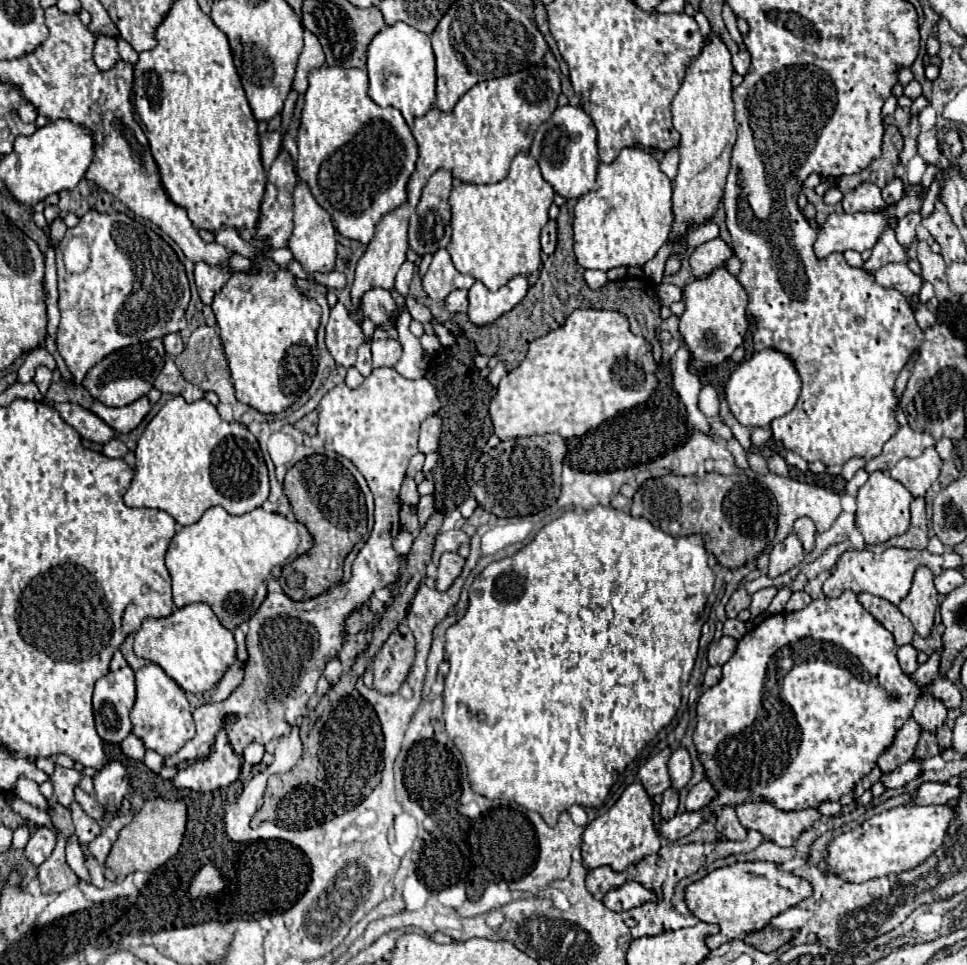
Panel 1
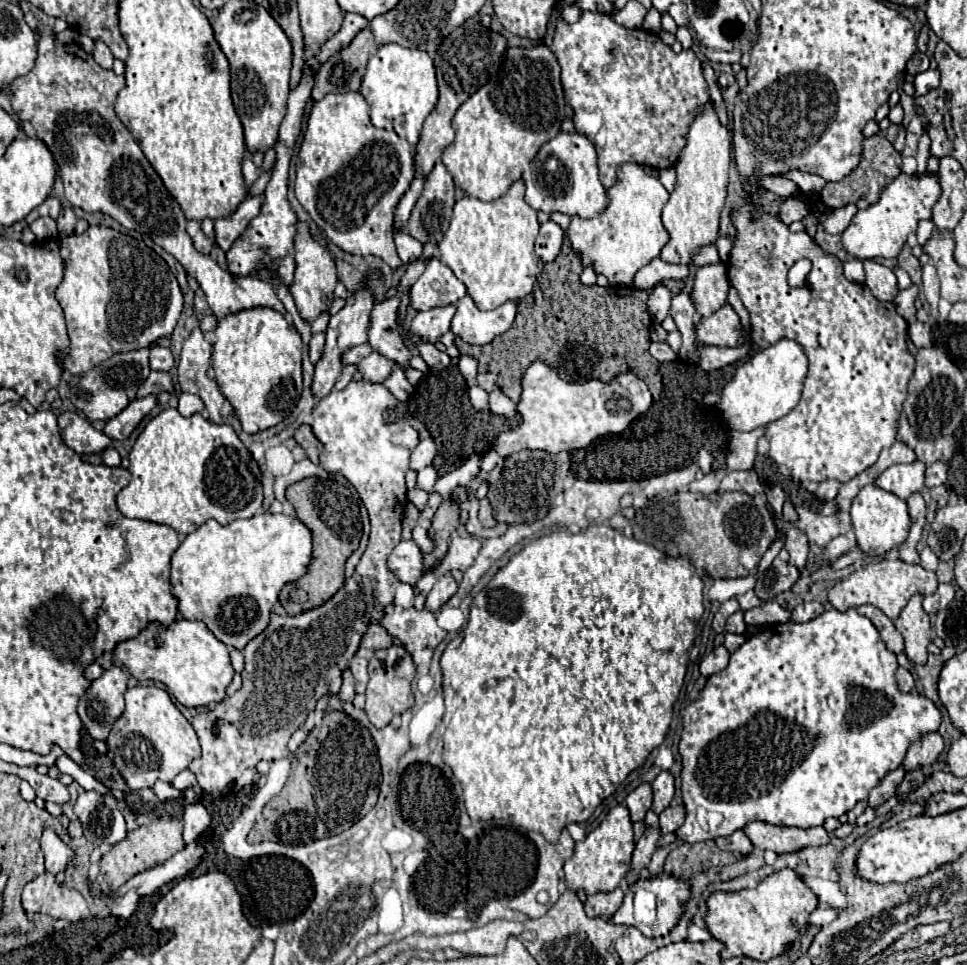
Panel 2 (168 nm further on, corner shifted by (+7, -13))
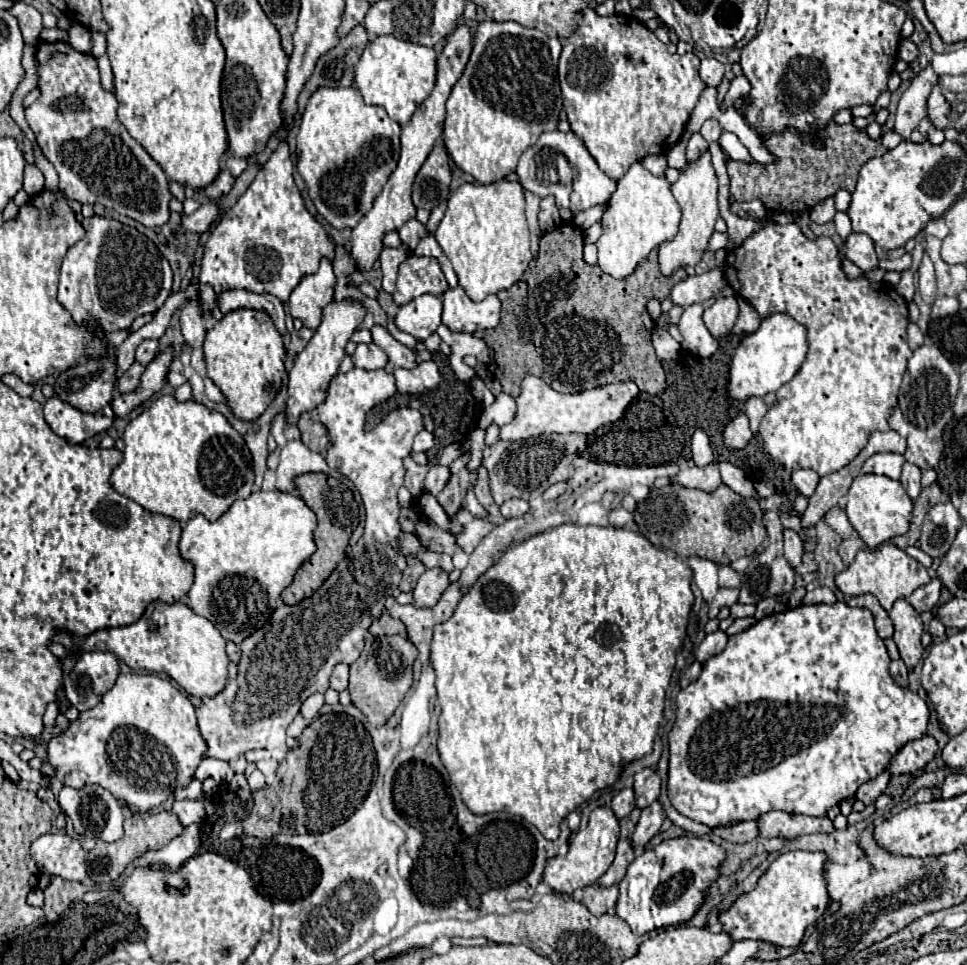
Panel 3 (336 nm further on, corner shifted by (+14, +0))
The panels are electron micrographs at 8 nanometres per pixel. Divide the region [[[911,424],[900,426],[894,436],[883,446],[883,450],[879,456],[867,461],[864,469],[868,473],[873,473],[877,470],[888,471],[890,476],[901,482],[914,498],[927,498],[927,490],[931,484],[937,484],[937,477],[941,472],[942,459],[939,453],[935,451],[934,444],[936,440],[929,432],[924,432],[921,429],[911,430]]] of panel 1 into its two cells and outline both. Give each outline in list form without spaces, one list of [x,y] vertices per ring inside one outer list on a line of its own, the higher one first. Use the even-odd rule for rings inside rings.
[[[911,424],[900,426],[894,436],[883,446],[883,450],[879,456],[867,461],[864,469],[868,473],[873,473],[877,470],[891,471],[891,468],[898,464],[903,458],[917,458],[921,456],[924,450],[934,446],[936,440],[929,432],[924,432],[921,429],[911,430]]]
[[[934,446],[924,450],[917,458],[903,458],[895,464],[890,476],[901,482],[914,498],[927,498],[927,490],[931,484],[937,484],[937,477],[941,472],[942,459]]]

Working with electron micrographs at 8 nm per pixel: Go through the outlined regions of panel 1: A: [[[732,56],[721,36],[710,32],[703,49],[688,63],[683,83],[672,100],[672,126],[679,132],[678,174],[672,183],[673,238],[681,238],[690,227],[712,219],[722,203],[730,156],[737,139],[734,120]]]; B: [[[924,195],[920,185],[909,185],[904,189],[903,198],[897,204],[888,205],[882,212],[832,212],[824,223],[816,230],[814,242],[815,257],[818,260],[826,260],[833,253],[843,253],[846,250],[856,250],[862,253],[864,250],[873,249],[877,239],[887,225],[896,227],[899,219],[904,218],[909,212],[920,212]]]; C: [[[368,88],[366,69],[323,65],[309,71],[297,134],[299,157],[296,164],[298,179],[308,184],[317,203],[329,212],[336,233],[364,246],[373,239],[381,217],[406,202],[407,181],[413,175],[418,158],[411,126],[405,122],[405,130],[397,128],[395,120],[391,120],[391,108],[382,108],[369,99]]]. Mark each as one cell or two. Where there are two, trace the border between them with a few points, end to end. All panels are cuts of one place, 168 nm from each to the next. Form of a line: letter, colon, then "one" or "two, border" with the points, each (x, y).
A: one
B: one
C: one

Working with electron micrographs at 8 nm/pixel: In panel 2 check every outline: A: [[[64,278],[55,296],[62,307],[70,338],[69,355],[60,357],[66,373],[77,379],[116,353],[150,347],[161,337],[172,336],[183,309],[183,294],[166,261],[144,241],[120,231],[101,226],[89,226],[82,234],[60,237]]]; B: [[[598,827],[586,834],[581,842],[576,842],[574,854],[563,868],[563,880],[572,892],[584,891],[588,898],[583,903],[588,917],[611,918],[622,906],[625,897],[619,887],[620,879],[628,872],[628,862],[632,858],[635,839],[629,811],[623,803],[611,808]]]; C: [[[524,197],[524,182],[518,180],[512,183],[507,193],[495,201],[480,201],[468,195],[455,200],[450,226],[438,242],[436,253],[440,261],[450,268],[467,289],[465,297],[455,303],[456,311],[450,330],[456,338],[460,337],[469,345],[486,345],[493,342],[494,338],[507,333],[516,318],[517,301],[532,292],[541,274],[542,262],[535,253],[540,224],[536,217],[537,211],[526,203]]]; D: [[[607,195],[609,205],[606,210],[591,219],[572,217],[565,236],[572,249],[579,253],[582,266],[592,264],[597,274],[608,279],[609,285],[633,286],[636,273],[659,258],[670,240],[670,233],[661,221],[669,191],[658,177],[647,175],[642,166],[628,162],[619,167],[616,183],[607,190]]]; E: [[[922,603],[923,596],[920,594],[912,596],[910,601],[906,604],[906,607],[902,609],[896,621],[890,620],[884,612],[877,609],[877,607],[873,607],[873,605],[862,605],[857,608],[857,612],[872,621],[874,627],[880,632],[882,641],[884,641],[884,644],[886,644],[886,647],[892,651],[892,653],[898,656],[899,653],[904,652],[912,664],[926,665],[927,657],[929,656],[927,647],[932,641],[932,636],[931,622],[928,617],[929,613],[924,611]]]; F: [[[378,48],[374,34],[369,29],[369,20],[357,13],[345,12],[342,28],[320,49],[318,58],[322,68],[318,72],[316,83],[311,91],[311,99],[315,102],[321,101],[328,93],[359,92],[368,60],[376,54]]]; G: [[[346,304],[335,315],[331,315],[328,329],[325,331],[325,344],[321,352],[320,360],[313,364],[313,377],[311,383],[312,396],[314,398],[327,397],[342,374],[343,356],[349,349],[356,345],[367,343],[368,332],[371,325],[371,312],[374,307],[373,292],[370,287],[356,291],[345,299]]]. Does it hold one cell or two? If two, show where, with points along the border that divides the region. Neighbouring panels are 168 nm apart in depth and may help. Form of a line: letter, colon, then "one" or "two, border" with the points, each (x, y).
A: one
B: two, border (618, 887), (607, 892), (595, 892), (588, 896)
C: two, border (466, 294), (482, 310), (494, 308), (506, 300), (514, 300), (516, 302)
D: one
E: two, border (893, 621), (895, 628), (902, 637), (903, 651)
F: two, border (368, 28), (364, 28), (345, 47), (332, 54), (322, 64)
G: one

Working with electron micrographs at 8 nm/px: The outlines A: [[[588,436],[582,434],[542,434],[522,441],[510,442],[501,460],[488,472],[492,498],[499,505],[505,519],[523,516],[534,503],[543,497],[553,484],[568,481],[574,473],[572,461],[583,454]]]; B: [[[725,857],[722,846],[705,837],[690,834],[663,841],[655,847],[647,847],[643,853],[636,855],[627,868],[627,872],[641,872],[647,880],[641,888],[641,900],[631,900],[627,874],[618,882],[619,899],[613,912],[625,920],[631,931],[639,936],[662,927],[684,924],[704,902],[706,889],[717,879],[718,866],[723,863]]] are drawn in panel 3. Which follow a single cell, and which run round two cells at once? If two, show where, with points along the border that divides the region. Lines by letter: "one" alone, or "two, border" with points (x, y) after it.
A: two, border (531, 504), (525, 499), (512, 497), (507, 499), (500, 507)
B: one

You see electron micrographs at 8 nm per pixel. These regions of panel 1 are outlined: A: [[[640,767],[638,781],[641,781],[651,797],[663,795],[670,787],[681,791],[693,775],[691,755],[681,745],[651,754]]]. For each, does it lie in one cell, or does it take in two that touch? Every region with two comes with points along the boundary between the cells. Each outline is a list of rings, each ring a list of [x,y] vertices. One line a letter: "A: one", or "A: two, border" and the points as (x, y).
A: two, border (673, 748), (667, 765), (671, 786)

